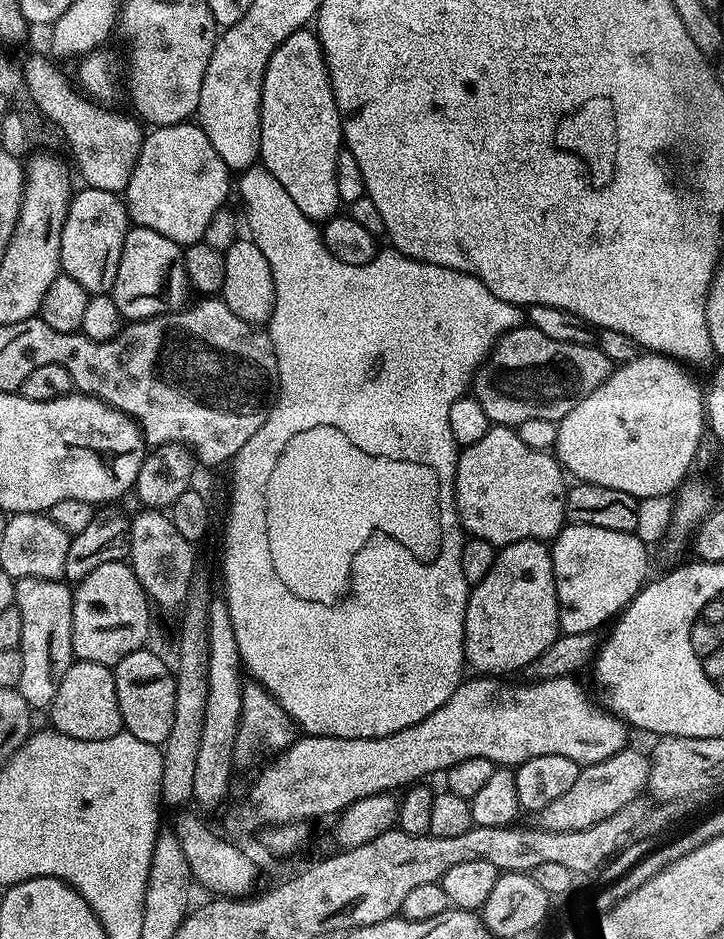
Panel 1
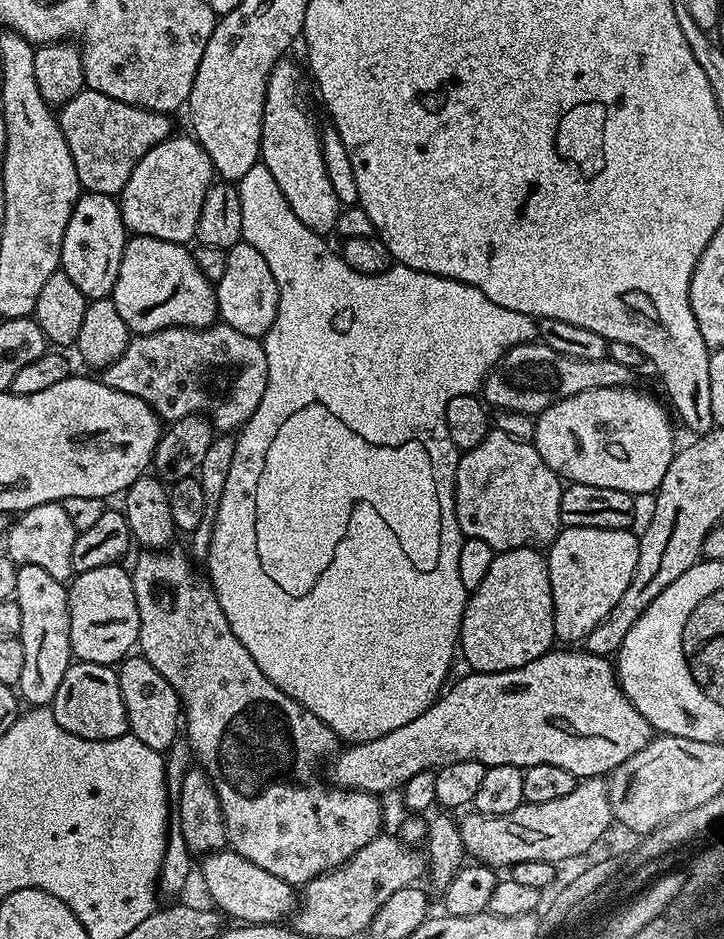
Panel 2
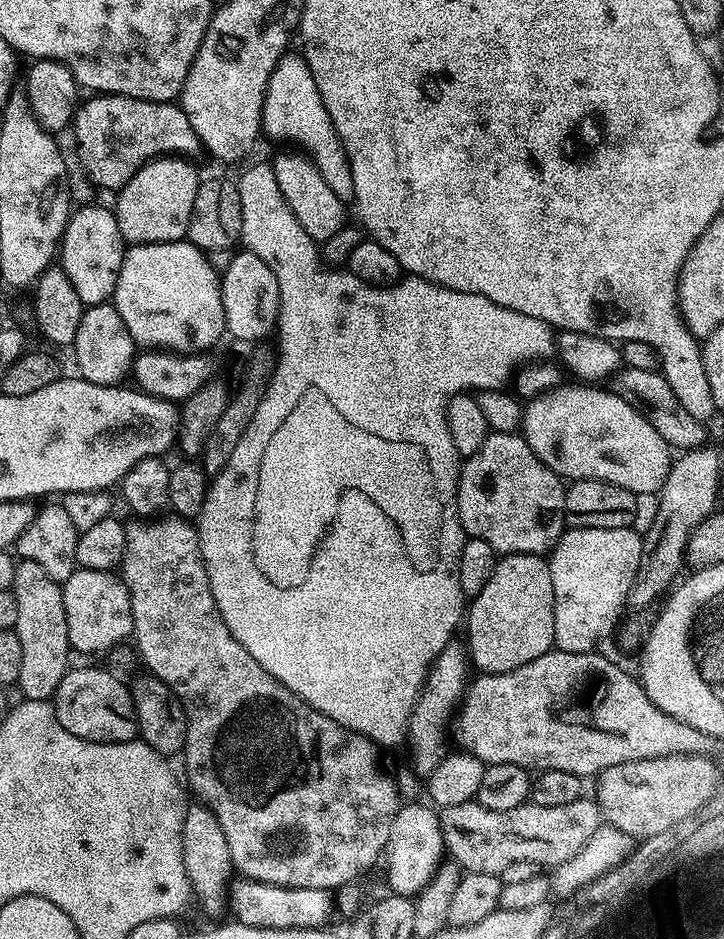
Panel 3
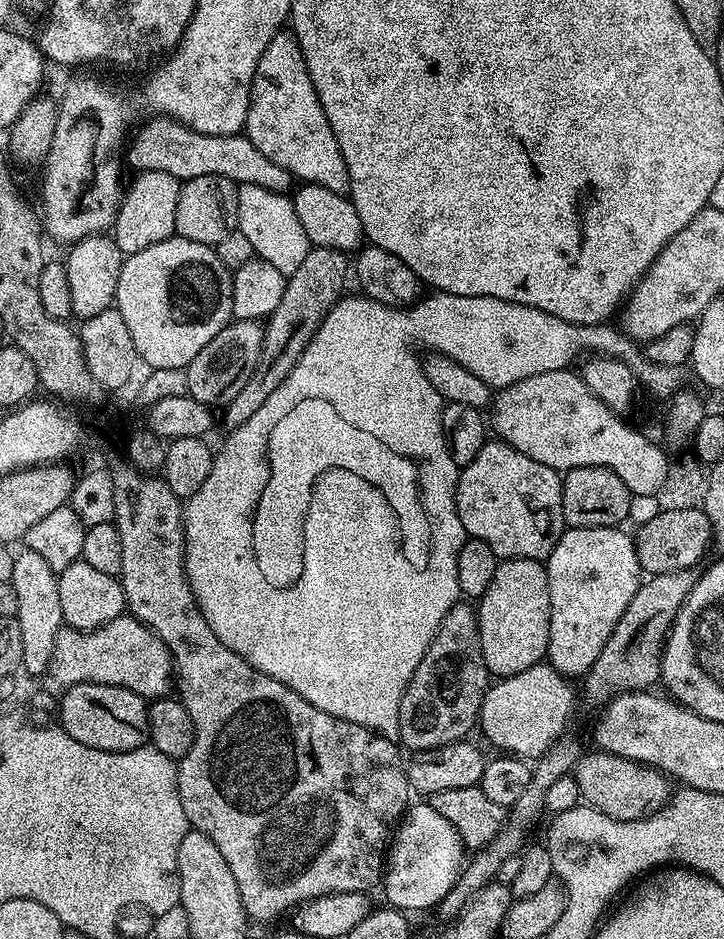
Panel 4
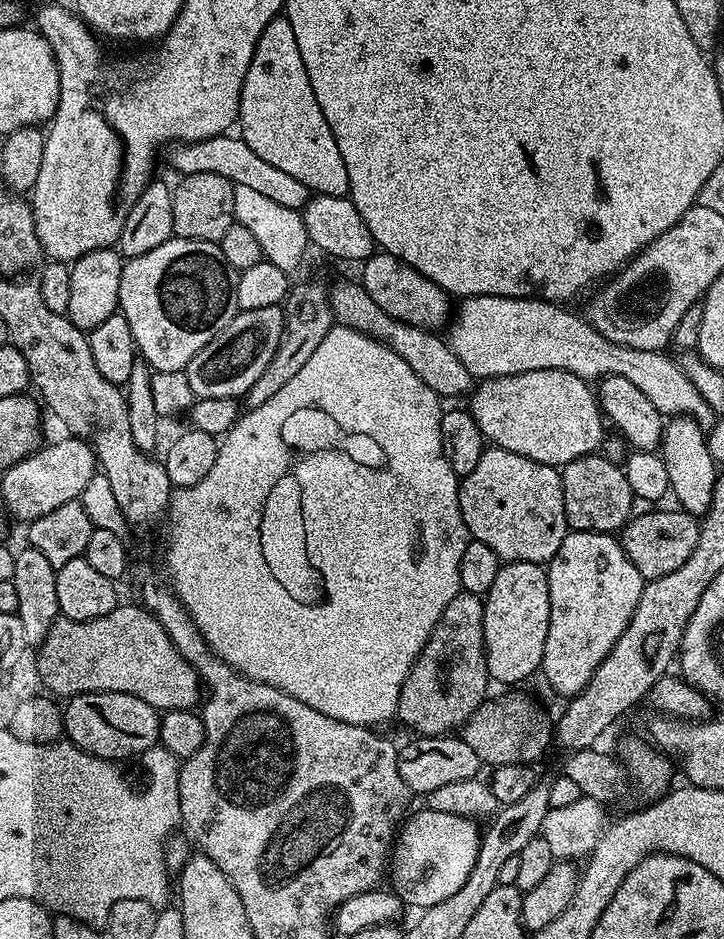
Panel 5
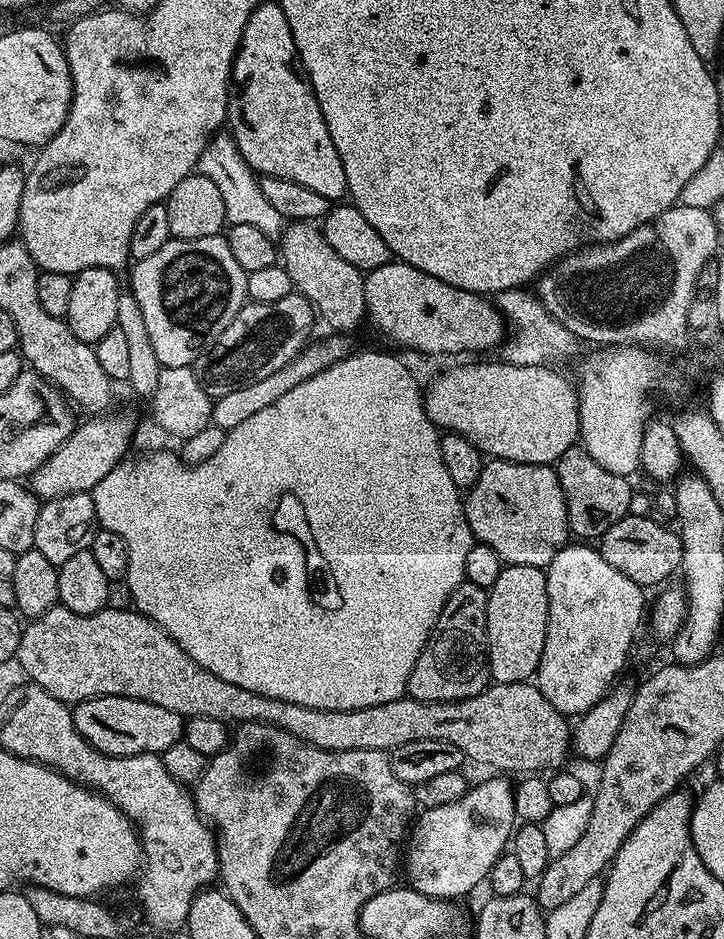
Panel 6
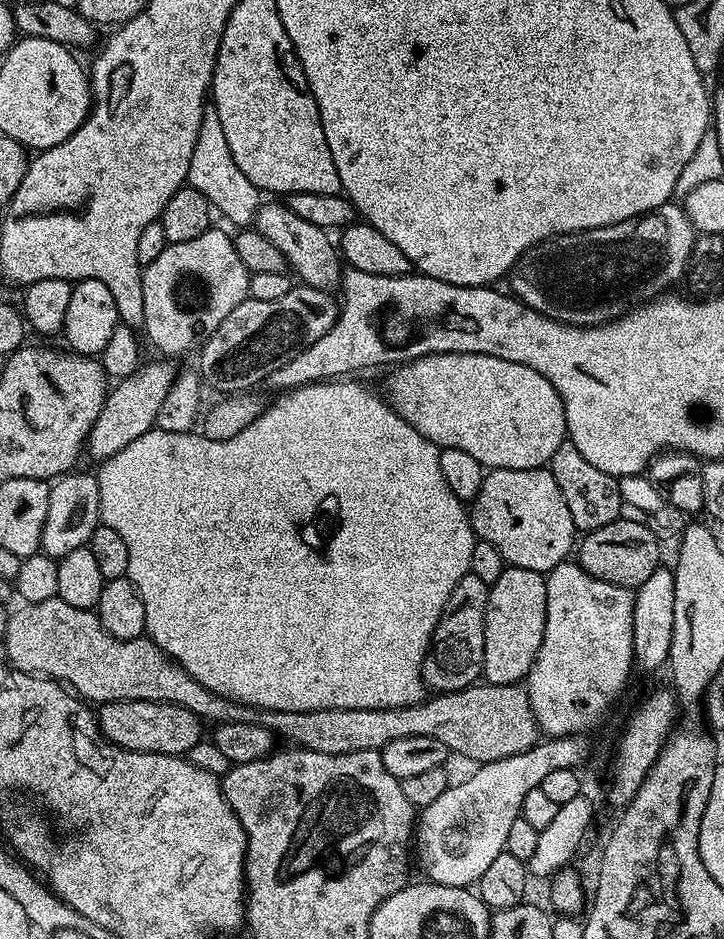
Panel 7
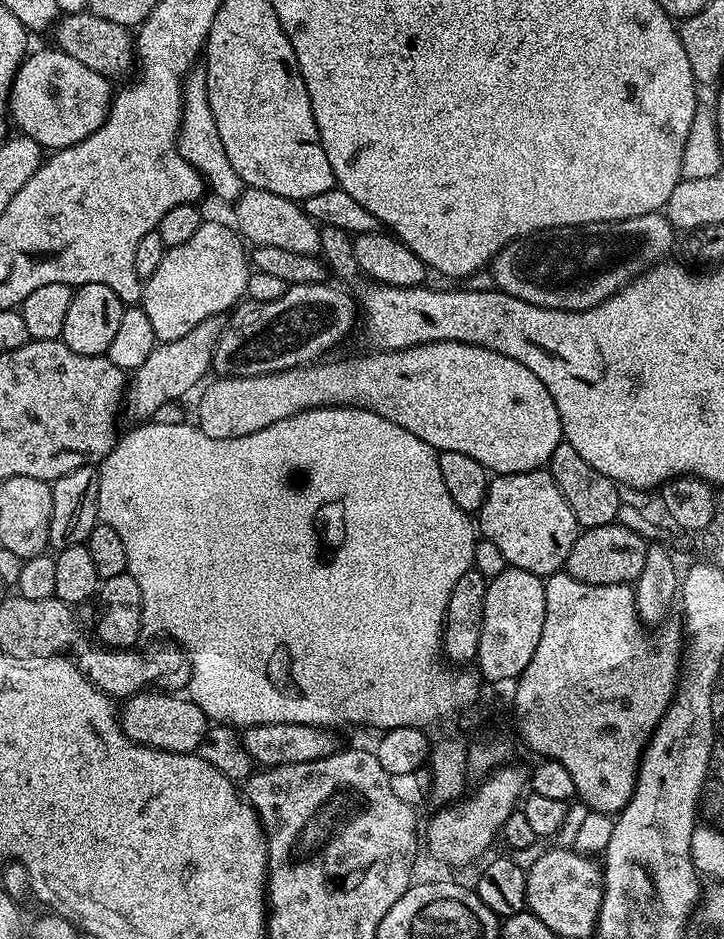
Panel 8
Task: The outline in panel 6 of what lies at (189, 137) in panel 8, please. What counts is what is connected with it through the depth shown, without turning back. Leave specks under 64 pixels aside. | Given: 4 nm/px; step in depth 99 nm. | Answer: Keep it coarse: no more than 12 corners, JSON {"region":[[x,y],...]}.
{"region":[[231,135],[211,137],[195,171],[218,186],[228,224],[273,238],[286,222]]}

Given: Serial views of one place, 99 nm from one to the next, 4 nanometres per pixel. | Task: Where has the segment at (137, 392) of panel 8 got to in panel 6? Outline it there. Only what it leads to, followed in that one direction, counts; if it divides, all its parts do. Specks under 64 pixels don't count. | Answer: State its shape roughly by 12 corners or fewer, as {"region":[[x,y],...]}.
{"region":[[96,414],[34,470],[41,501],[91,492],[125,459],[136,420]]}

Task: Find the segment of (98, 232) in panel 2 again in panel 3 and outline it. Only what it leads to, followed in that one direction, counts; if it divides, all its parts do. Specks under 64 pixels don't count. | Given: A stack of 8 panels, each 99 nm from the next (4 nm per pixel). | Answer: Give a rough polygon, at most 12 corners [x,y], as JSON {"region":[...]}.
{"region":[[115,211],[68,217],[58,264],[84,305],[115,297],[126,242]]}

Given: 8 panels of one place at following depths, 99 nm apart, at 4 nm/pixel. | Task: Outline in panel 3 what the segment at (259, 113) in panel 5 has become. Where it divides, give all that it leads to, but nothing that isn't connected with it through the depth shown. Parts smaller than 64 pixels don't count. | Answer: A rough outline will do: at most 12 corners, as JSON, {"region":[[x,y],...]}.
{"region":[[299,51],[278,58],[263,135],[307,156],[352,202],[346,150]]}

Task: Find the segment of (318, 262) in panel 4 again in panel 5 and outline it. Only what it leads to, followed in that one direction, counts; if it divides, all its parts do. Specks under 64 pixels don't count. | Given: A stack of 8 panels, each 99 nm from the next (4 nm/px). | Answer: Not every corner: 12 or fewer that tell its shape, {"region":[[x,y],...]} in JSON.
{"region":[[327,283],[291,285],[284,333],[246,393],[262,406],[318,350],[334,326]]}

